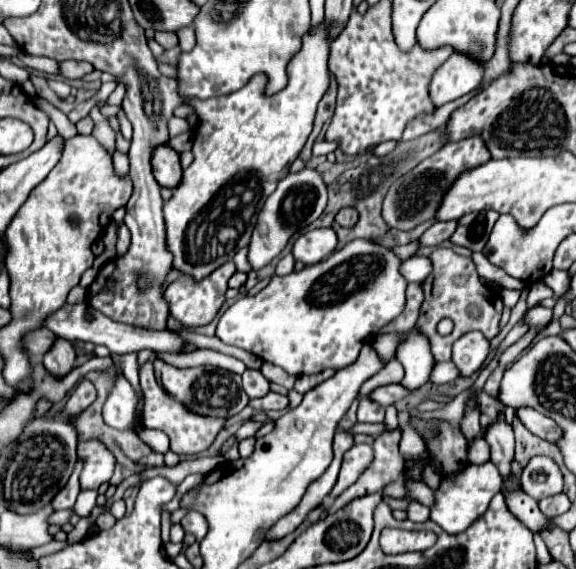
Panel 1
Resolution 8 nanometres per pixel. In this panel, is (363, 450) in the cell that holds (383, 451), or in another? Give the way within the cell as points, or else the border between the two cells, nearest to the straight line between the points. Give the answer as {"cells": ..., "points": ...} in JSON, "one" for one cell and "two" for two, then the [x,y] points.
{"cells":"two","points":[[330,501],[336,500],[336,497],[339,497],[348,487],[354,485],[358,477],[372,464],[374,458],[372,446]]}

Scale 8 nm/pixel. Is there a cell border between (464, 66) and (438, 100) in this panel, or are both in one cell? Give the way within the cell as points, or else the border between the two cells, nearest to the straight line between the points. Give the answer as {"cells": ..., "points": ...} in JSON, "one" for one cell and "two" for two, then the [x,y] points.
{"cells":"one","points":[[455,90]]}

